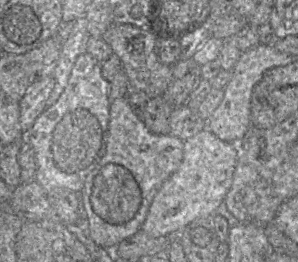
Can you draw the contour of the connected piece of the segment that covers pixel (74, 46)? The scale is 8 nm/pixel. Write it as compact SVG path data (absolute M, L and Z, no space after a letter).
M85 16L75 20L73 29L63 43L59 59L53 72L54 87L47 99L47 107L52 106L64 91L77 58L87 52L87 41L90 35Z

